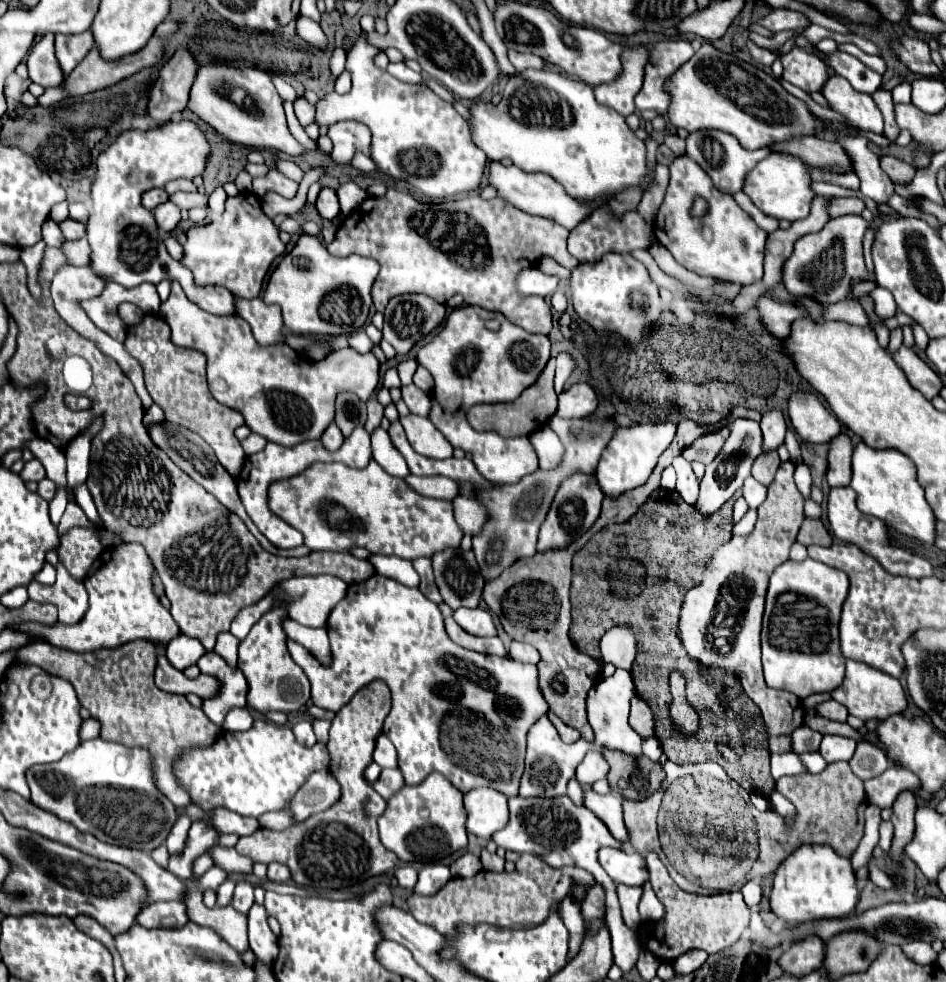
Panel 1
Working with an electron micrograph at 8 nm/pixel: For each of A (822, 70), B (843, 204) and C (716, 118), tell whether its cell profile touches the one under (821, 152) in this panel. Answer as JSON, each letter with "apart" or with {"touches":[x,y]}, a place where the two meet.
{"A":"apart","B":"apart","C":{"touches":[792,138]}}

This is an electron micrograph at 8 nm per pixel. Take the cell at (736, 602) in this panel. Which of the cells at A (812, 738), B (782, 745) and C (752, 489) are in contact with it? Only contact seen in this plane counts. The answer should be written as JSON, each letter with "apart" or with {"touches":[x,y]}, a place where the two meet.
{"A":{"touches":[795,728]},"B":{"touches":[778,736]},"C":{"touches":[764,499]}}

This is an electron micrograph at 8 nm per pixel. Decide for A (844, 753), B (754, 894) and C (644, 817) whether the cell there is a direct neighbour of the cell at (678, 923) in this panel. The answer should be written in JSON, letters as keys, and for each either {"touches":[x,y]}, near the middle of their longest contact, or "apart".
{"A":"apart","B":{"touches":[744,900]},"C":{"touches":[652,852]}}

